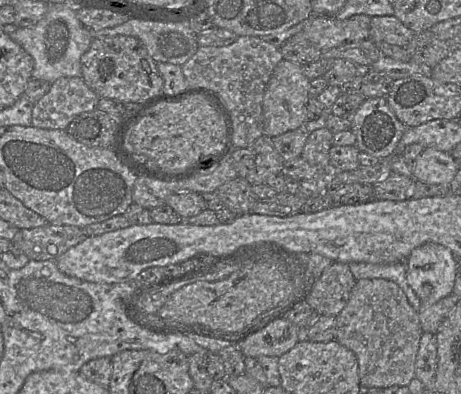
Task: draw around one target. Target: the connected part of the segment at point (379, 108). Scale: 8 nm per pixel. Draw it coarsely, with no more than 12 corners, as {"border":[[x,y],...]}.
{"border":[[386,97],[365,99],[350,130],[359,151],[392,154],[407,126]]}

